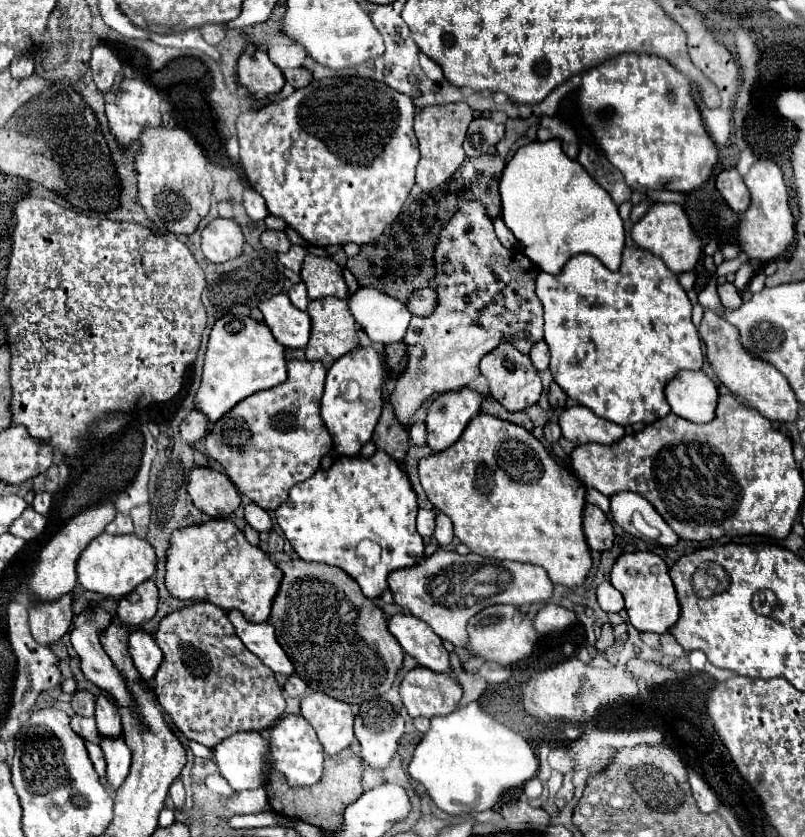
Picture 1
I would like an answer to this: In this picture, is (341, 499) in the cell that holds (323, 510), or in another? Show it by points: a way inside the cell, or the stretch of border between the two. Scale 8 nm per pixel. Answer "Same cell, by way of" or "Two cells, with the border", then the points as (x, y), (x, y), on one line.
Same cell, by way of (330, 520)

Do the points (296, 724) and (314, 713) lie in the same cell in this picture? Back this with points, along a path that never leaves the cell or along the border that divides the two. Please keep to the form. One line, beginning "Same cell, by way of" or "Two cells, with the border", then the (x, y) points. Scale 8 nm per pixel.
Two cells, with the border (300, 714), (315, 728), (319, 741), (323, 744), (326, 756)

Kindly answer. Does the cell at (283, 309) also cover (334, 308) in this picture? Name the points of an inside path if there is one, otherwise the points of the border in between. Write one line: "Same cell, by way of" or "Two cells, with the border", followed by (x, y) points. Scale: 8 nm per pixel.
Two cells, with the border (304, 349), (307, 346), (307, 343), (309, 342), (311, 328), (311, 318), (309, 317), (309, 314), (307, 312)

